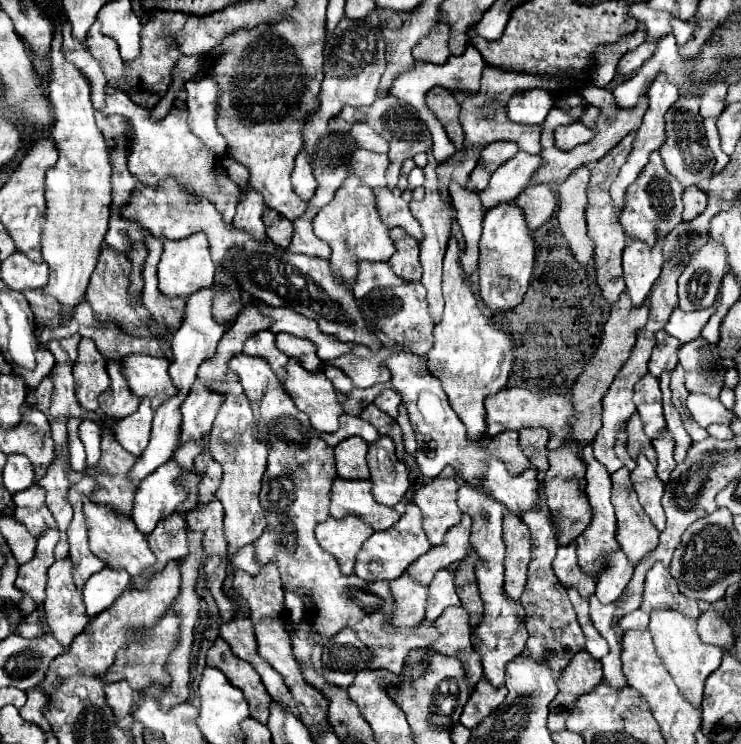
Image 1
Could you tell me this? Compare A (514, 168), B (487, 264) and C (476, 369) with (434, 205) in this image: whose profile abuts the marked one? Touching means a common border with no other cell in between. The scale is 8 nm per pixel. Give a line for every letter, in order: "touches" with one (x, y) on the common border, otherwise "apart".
A: apart
B: apart
C: touches (441, 282)

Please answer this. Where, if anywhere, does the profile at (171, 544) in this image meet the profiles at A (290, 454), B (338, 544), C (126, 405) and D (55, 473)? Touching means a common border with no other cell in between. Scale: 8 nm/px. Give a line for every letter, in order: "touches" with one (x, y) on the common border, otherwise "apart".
A: apart
B: apart
C: apart
D: apart

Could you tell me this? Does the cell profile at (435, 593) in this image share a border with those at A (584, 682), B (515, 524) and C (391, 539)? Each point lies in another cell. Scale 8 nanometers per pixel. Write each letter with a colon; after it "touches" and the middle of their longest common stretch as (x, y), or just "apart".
A: apart
B: apart
C: apart

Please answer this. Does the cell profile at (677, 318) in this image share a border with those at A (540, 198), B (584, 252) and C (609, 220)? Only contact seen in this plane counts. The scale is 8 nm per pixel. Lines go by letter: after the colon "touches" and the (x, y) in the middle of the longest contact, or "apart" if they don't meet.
A: apart
B: apart
C: apart

